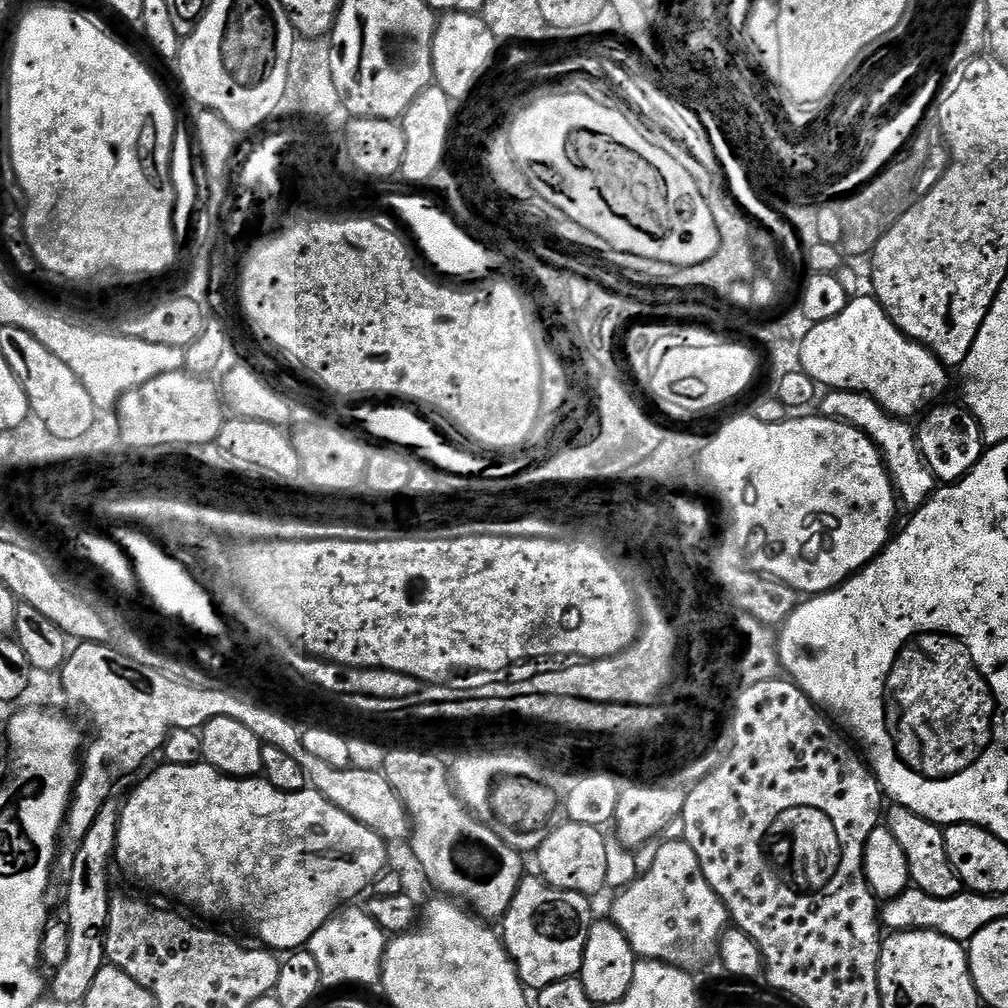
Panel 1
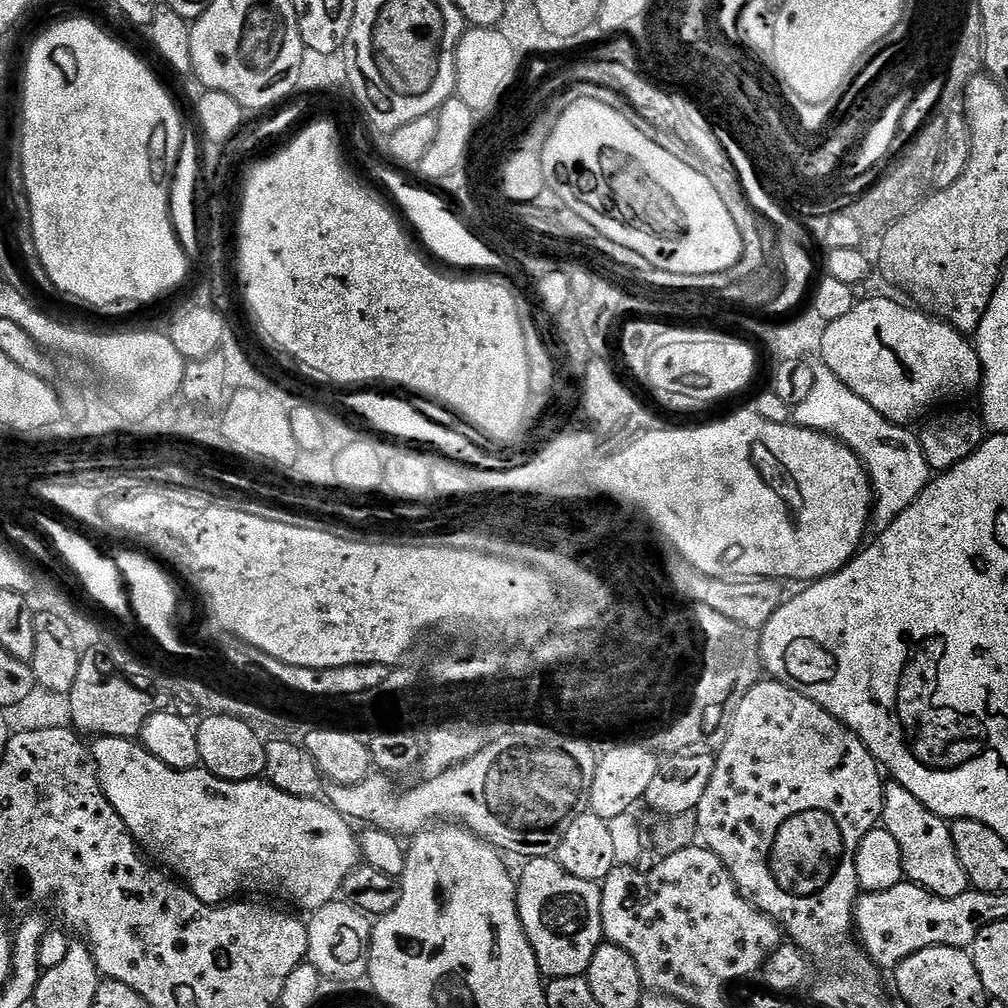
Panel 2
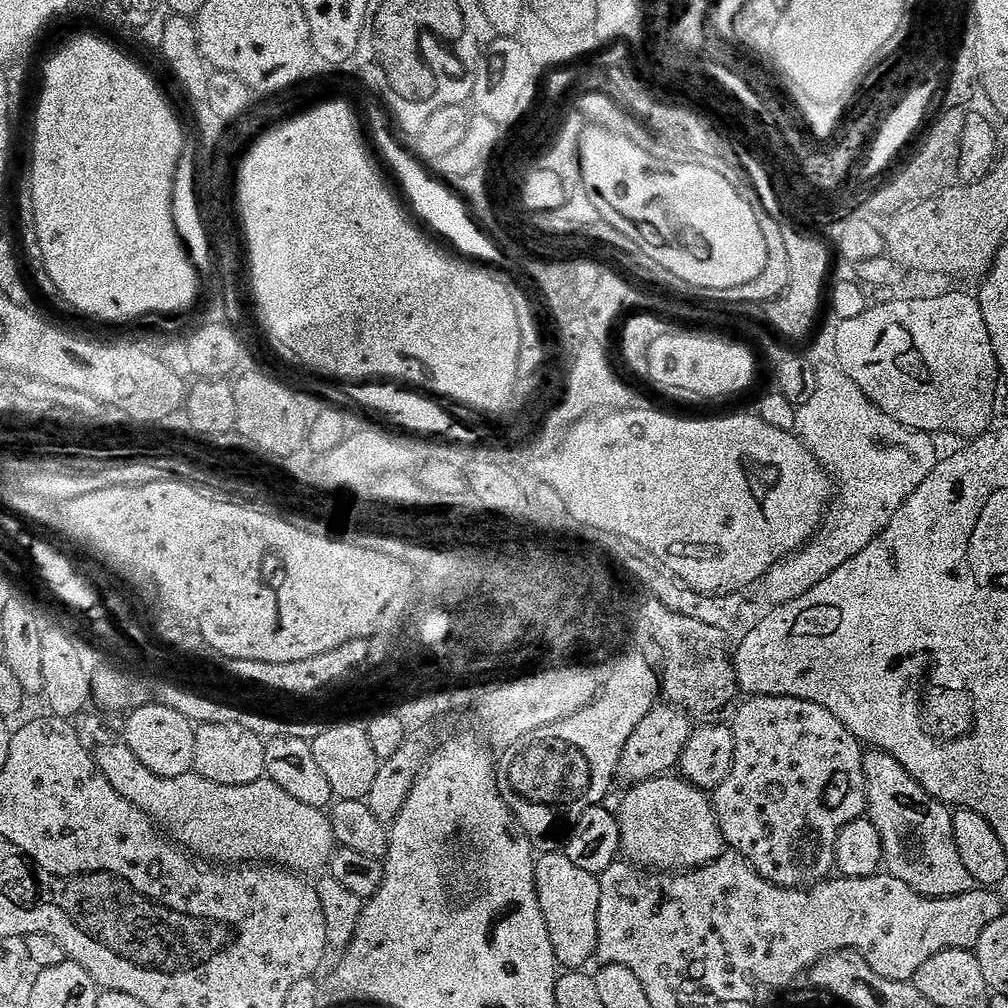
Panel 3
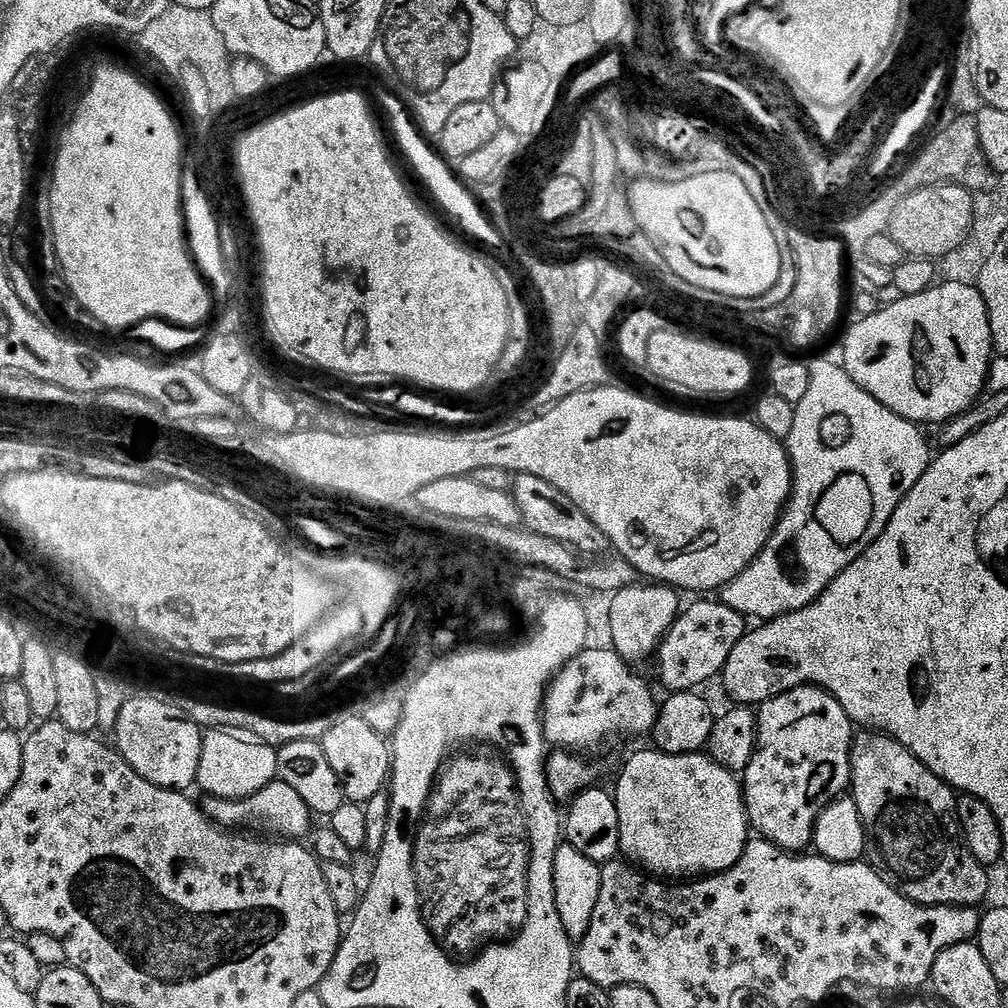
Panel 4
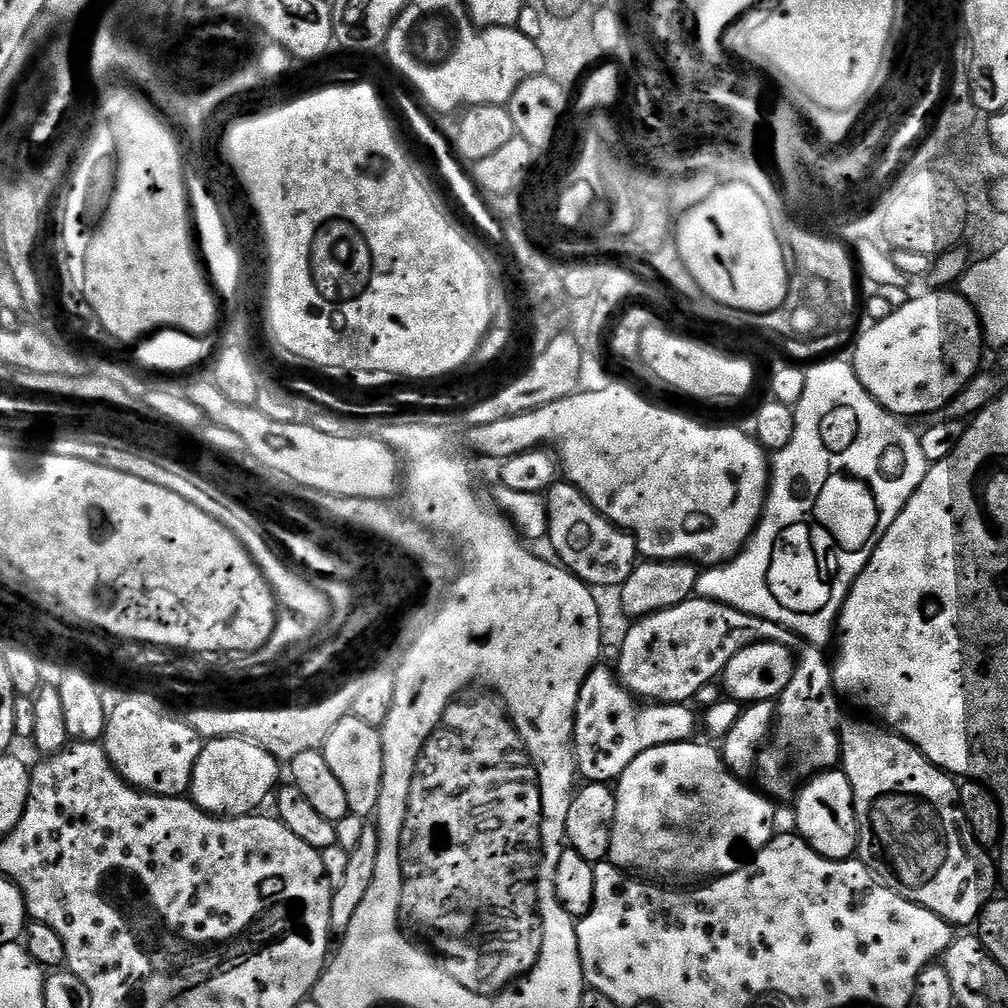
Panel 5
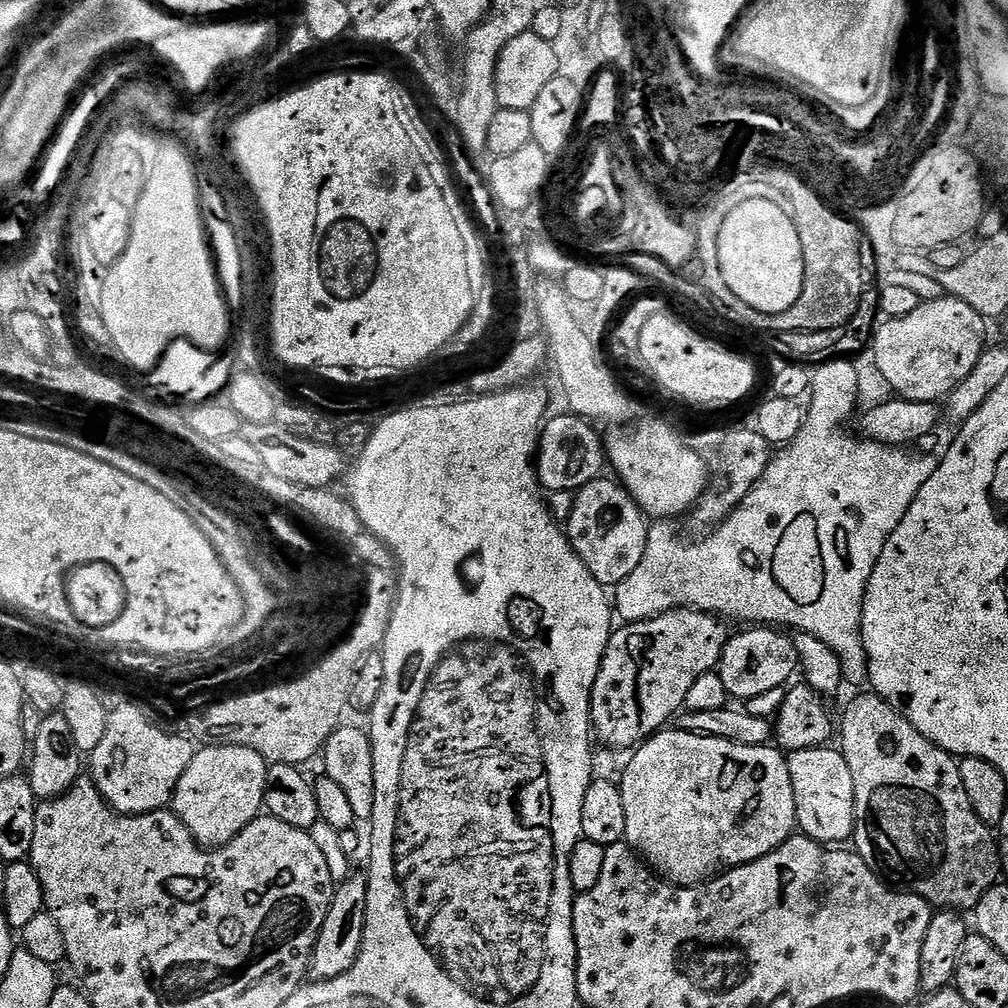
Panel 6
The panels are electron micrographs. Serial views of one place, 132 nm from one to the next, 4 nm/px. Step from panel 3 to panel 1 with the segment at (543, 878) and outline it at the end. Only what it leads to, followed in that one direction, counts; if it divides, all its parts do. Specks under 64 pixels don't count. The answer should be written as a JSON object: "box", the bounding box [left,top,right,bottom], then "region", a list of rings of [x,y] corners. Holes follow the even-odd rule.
{"box":[502,874,594,990],"region":[[[536,874],[525,875],[521,880],[518,894],[514,894],[514,902],[510,902],[510,910],[506,910],[502,921],[502,939],[525,989],[539,990],[554,982],[579,977],[582,958],[586,954],[586,938],[590,938],[594,923],[592,903],[580,892],[555,888]]]}

